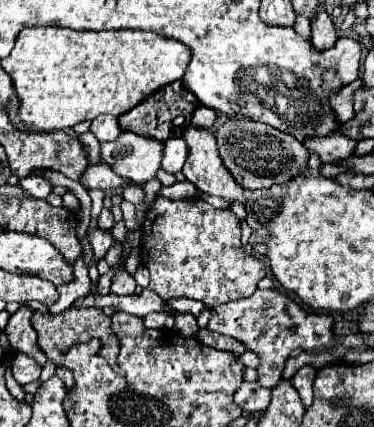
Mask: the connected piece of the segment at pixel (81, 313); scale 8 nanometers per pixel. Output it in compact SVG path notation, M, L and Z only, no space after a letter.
M68 308L62 314L40 314L40 312L34 312L32 328L38 332L38 344L40 344L40 348L44 348L46 358L52 360L57 366L56 376L62 378L68 388L74 386L74 377L72 372L62 364L62 356L68 352L68 348L72 344L88 342L90 338L99 339L102 344L100 355L108 360L110 364L116 362L120 352L118 338L112 334L112 328L110 328L110 316L106 316L98 308Z

